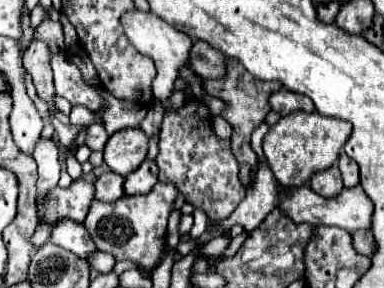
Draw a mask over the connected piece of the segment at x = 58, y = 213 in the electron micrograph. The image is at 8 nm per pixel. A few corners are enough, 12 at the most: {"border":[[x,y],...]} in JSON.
{"border":[[77,179],[47,195],[41,215],[83,223],[93,199],[93,183]]}

